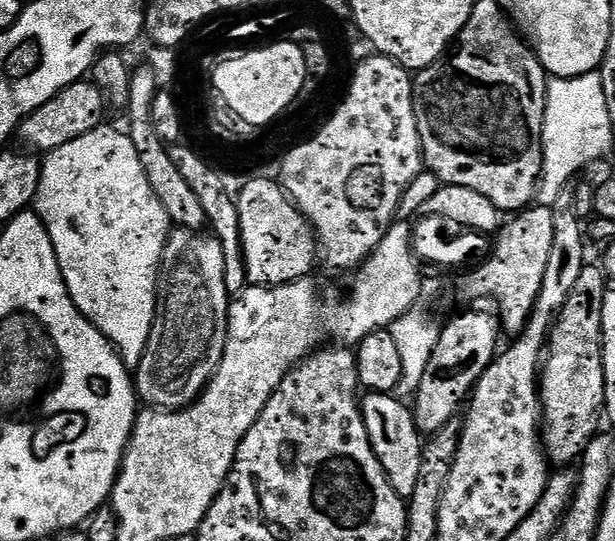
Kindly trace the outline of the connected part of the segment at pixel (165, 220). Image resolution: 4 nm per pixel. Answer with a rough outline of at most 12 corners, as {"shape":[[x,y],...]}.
{"shape":[[129,133],[49,151],[32,209],[137,368],[172,223]]}

